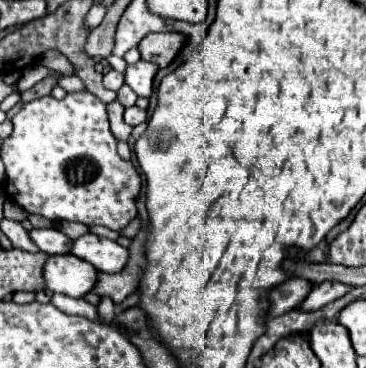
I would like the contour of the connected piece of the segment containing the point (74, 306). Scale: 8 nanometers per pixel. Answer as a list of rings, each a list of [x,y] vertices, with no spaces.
[[[54,293],[54,295],[52,295],[52,305],[54,305],[56,309],[60,309],[62,313],[66,313],[66,315],[80,315],[80,317],[98,321],[96,307],[90,305],[90,303],[86,303],[84,299],[74,299],[74,297],[68,297],[68,295]]]

